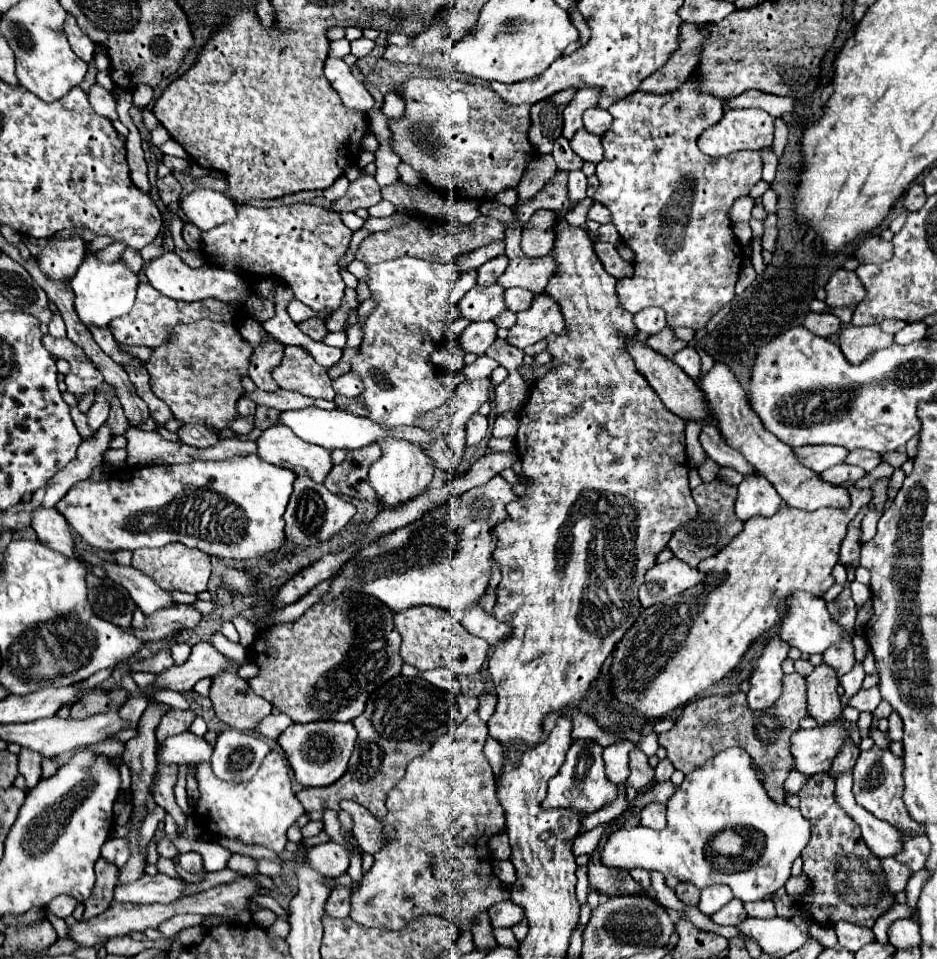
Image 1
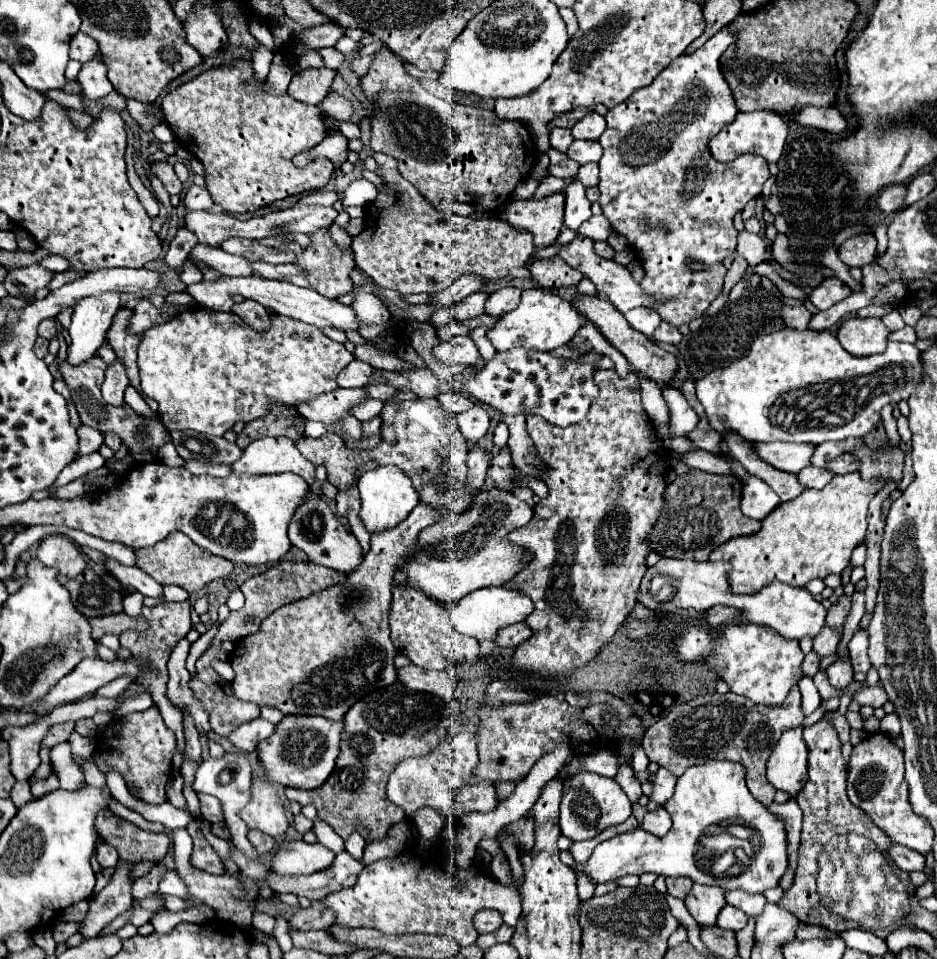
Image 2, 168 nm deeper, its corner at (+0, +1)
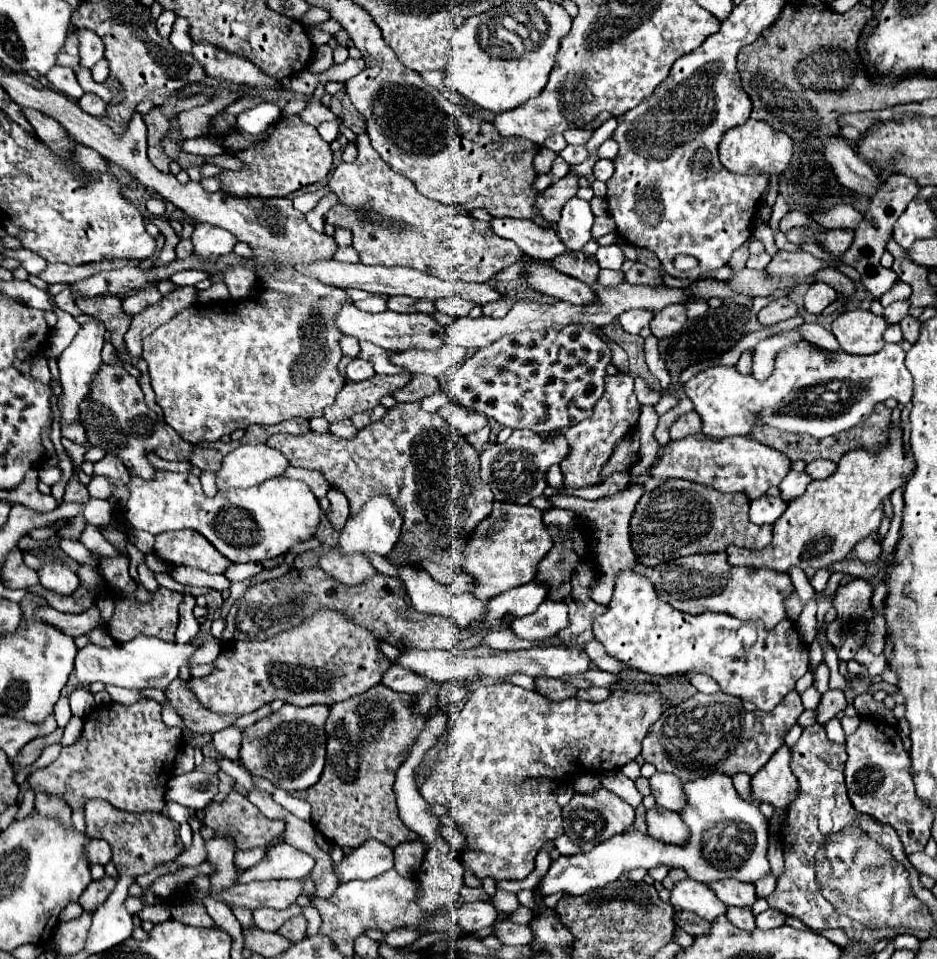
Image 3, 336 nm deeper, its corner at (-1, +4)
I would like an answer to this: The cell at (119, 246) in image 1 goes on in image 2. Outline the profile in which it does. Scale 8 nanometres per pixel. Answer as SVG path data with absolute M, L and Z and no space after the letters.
M48 255L48 257L44 257L40 261L40 265L50 269L50 271L66 271L66 269L70 269L70 263L60 255Z

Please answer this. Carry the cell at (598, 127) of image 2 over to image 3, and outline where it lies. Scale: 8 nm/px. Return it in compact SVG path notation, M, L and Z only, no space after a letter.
M573 128L573 130L567 130L563 136L567 140L567 144L585 144L591 136L593 136L595 130L587 130L587 128Z

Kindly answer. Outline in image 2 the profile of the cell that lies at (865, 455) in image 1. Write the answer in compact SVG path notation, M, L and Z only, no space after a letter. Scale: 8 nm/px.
M840 455L840 457L832 459L832 461L828 461L826 469L832 471L832 473L836 473L836 475L844 475L844 473L856 471L858 469L858 461L852 455Z

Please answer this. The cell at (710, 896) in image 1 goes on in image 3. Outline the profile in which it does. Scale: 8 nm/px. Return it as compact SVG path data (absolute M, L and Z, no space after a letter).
M691 878L677 882L677 886L671 890L671 904L679 910L693 912L707 922L713 922L717 914L727 912L725 904L717 902L717 896L713 894L713 890L709 890L707 884L701 884Z

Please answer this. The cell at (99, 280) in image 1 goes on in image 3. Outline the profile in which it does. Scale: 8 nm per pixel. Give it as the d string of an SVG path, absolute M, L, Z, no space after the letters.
M91 316L89 322L81 324L81 328L75 334L73 342L59 356L59 372L61 372L61 386L63 386L63 396L61 396L61 408L59 408L59 412L61 412L61 420L67 422L67 424L71 424L71 422L75 422L79 418L79 408L77 406L87 396L91 378L99 370L99 366L101 366L103 334L105 334L103 320Z

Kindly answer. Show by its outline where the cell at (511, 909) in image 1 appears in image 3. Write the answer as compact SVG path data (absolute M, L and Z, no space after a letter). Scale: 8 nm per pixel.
M471 902L457 910L457 922L467 934L489 928L497 920L499 920L499 912L489 902Z

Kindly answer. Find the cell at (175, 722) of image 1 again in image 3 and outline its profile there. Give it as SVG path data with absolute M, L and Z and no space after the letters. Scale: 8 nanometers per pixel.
M141 698L131 706L121 706L121 704L95 706L85 716L85 728L81 738L75 744L65 746L55 762L35 770L29 776L29 784L37 792L45 790L45 792L59 794L71 808L75 808L77 804L85 804L85 798L87 800L101 798L123 812L131 812L131 814L157 812L159 814L165 808L163 786L173 776L173 762L179 748L181 748L181 730L169 728L163 724L159 702L151 698Z

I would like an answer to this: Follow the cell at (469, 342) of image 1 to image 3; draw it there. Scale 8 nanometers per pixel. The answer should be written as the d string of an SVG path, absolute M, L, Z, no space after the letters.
M443 344L437 350L405 350L391 356L391 362L407 368L409 372L421 372L429 376L441 376L447 368L465 362L467 350L459 346Z

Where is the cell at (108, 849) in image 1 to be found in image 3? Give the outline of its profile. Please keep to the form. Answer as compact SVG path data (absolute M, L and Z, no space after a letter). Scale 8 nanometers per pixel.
M91 840L85 846L85 852L87 852L89 864L103 864L105 866L107 862L111 862L111 846L105 840Z

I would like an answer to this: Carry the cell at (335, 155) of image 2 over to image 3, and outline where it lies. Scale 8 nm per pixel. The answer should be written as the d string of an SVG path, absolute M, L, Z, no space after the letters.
M336 118L334 121L321 123L321 126L317 128L317 130L319 130L319 134L321 134L321 138L323 138L325 142L333 142L333 140L335 140L339 135L340 123L340 118Z

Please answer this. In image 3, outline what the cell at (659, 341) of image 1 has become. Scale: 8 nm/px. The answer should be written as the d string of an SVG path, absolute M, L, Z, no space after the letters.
M683 304L665 306L665 310L661 310L661 314L655 314L655 318L651 322L651 332L659 340L675 336L683 328L685 320L687 320L687 316L685 316L685 306Z

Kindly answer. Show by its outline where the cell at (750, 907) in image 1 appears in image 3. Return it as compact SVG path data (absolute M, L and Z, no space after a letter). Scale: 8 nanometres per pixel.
M719 880L719 882L711 882L709 886L715 890L715 894L725 906L751 908L753 902L757 900L753 884L745 884L737 880Z

